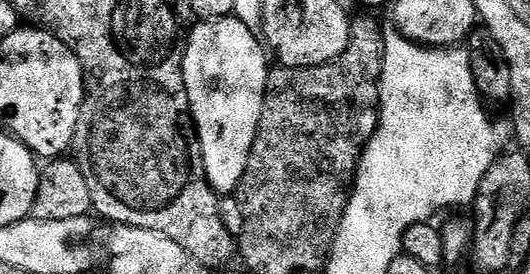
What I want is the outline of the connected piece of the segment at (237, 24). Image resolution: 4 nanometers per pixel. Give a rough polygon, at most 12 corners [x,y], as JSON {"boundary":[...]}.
{"boundary":[[236,16],[194,24],[181,60],[207,182],[233,194],[271,64]]}

